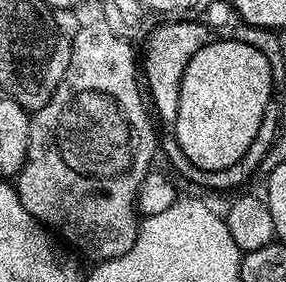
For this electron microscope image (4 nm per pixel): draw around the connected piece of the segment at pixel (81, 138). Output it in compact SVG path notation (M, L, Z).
M95 21L91 27L90 24L83 25L72 36L68 69L64 73L56 93L52 93L48 105L44 105L39 111L31 114L30 132L28 133L28 153L26 154L22 170L16 176L16 190L20 201L24 205L24 209L28 209L28 213L32 213L32 217L37 219L39 223L57 232L79 256L87 255L88 258L94 259L93 261L115 259L124 253L128 253L128 249L132 249L140 226L138 190L144 181L144 177L152 170L153 163L150 162L154 159L154 127L150 124L151 112L148 110L148 103L144 98L143 88L142 91L138 88L138 79L140 83L140 67L136 62L136 55L134 59L134 51L130 48L130 43L131 40L129 38L112 33L112 29L108 29L105 23L101 21Z

